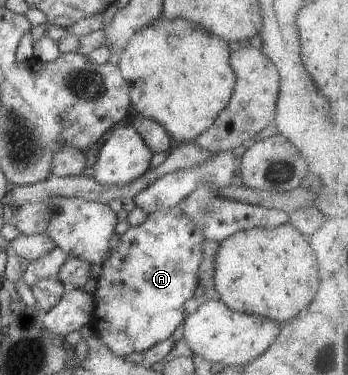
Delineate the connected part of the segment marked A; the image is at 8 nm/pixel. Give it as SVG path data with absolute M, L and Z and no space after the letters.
M179 206L170 207L169 209L160 209L160 211L154 211L152 214L148 214L146 221L141 225L131 226L130 229L116 241L116 246L112 252L109 253L109 257L98 268L99 272L96 275L96 291L93 294L95 298L95 309L91 324L92 328L99 333L105 347L108 347L114 355L124 358L125 355L130 355L130 353L134 352L140 352L142 354L159 342L171 338L174 331L181 326L182 321L185 319L183 306L187 300L194 296L194 292L199 286L198 269L205 258L204 249L202 249L202 245L204 245L205 241L206 237L204 237L204 233L202 233L202 229L198 229L198 227L190 221L188 213L184 213Z

